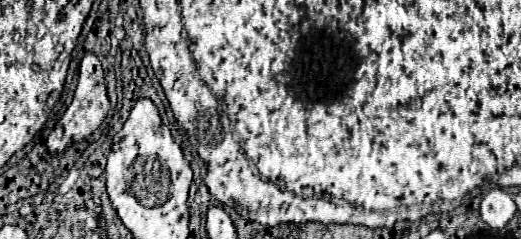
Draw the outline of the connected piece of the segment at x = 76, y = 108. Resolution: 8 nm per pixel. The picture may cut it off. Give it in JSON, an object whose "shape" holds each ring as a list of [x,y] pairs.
{"shape":[[[86,53],[82,57],[82,63],[80,63],[80,77],[78,77],[78,87],[76,87],[76,93],[74,93],[74,101],[70,103],[70,107],[66,109],[66,113],[62,115],[62,119],[56,123],[56,127],[52,129],[52,133],[46,139],[48,151],[52,155],[56,155],[56,153],[64,151],[72,141],[80,141],[80,139],[90,137],[94,133],[94,129],[98,129],[98,125],[108,115],[108,109],[110,109],[110,101],[108,101],[108,95],[106,95],[102,65],[100,65],[100,61],[94,53]]]}

